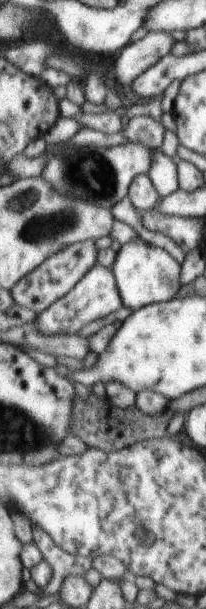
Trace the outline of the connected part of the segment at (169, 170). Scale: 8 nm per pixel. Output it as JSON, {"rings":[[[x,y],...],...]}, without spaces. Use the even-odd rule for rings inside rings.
{"rings":[[[155,149],[147,178],[151,181],[153,190],[159,198],[175,192],[178,189],[176,159],[163,154],[159,149]]]}

